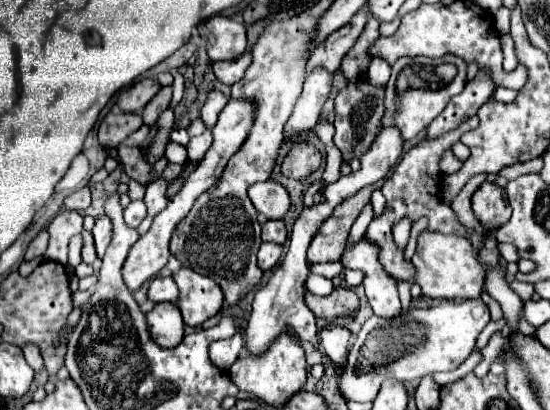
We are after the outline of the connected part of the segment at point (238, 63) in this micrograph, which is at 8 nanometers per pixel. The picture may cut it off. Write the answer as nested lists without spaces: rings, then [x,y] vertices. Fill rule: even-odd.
[[[244,51],[240,57],[236,59],[230,59],[230,61],[218,61],[218,63],[212,63],[212,71],[214,75],[226,83],[226,85],[232,85],[236,83],[238,79],[242,79],[244,71],[248,69],[248,65],[252,63],[252,53],[250,51]]]

